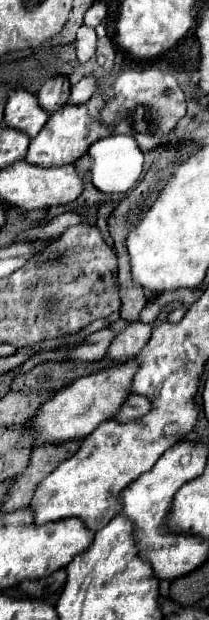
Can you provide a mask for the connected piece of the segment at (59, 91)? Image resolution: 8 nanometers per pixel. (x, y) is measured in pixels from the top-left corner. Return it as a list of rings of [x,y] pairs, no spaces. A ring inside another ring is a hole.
[[[55,76],[55,78],[49,78],[41,86],[41,90],[37,92],[37,98],[39,98],[39,104],[43,106],[43,110],[53,114],[55,110],[59,110],[61,106],[67,104],[69,94],[71,94],[69,80],[65,76]]]

